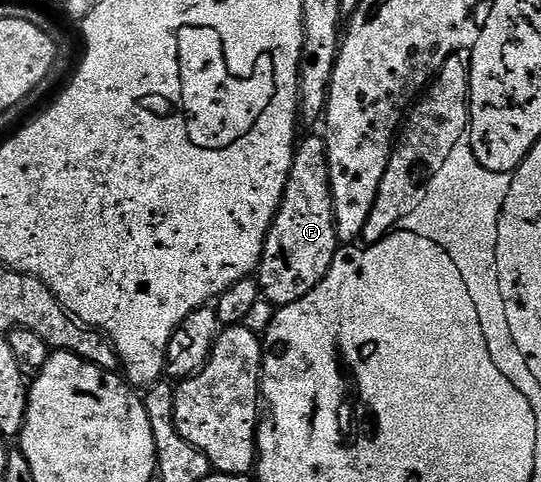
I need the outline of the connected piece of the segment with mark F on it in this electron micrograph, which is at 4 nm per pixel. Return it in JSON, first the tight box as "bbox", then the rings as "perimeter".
{"bbox":[258,134,337,308],"perimeter":[[[319,134],[308,135],[305,139],[303,136],[299,140],[288,174],[288,183],[284,187],[284,199],[280,202],[275,219],[272,220],[268,236],[264,238],[264,252],[258,268],[258,284],[263,298],[281,308],[306,297],[319,285],[322,277],[326,277],[337,250],[336,209],[332,206],[332,182],[328,176],[328,146]]]}

